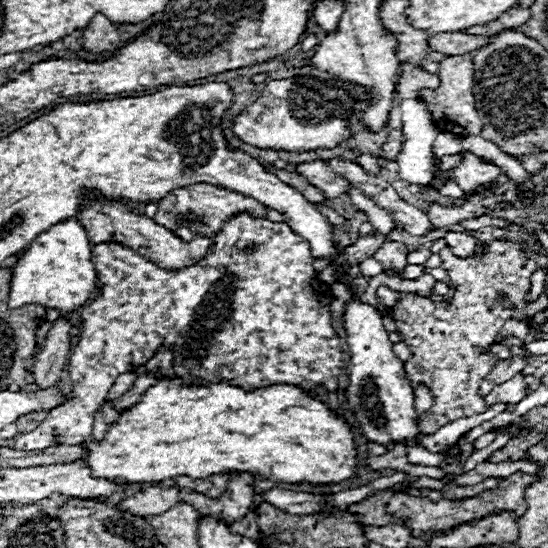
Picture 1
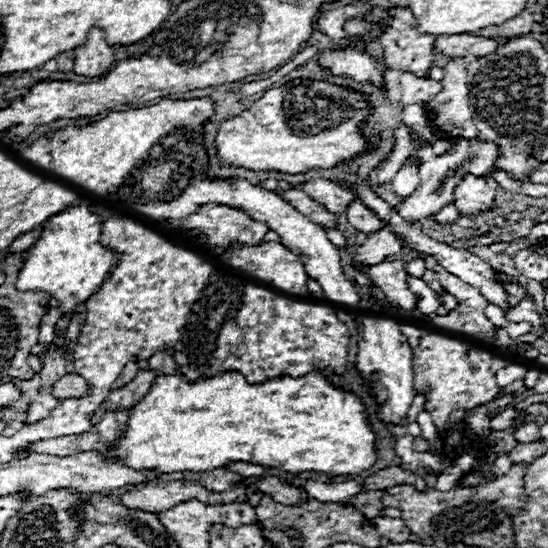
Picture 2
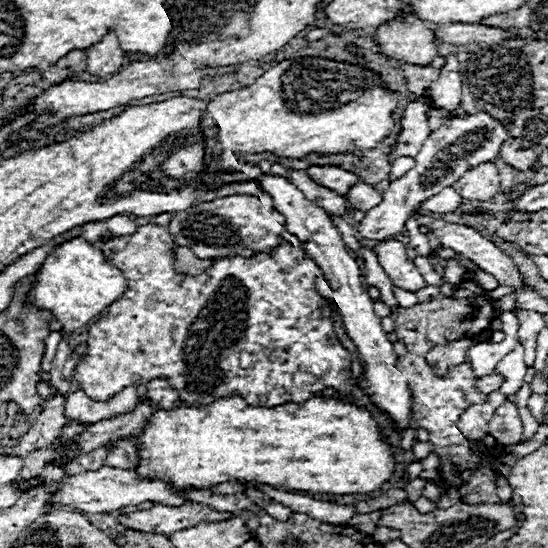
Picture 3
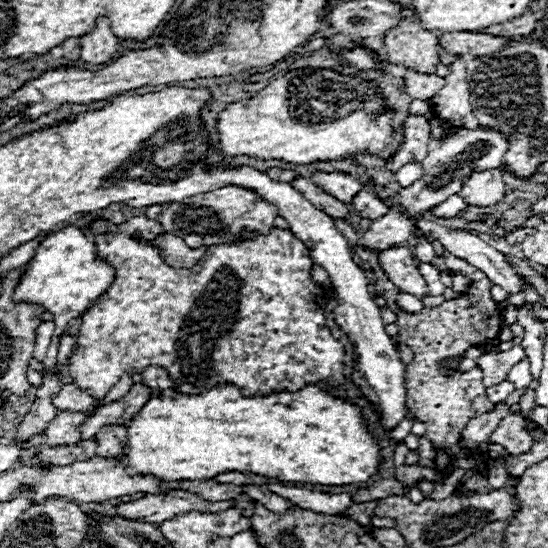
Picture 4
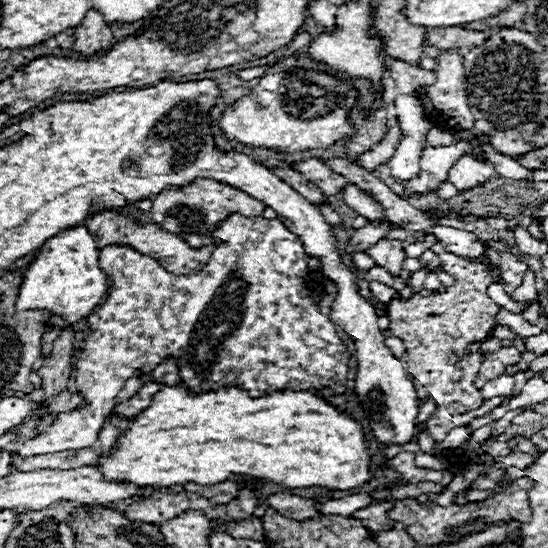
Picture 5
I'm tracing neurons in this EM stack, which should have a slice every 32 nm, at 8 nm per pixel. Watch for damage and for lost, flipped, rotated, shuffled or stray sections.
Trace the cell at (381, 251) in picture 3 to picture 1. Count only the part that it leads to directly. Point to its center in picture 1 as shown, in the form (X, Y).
(394, 255)

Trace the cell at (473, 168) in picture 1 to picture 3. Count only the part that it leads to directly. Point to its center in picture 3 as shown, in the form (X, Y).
(481, 183)

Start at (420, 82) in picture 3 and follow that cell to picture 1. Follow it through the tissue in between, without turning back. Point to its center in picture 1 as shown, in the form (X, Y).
(412, 80)

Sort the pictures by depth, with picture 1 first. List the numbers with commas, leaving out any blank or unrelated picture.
1, 5, 2, 4, 3

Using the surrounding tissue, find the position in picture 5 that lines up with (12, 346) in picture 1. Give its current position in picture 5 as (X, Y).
(19, 351)

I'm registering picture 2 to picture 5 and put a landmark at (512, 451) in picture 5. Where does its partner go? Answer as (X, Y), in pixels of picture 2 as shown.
(525, 443)

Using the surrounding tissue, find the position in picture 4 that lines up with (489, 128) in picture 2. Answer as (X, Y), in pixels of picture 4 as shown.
(492, 122)

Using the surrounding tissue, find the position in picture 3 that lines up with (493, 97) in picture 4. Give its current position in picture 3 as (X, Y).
(486, 88)

